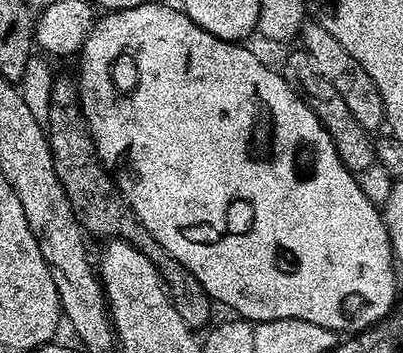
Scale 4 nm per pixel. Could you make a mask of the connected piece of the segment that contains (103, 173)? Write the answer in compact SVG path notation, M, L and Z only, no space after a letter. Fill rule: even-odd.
M55 76L50 110L44 128L46 137L50 141L58 182L64 187L64 195L68 195L68 203L76 215L78 224L89 236L91 233L94 237L102 237L101 239L127 241L132 247L148 255L148 259L157 267L159 275L162 276L166 292L169 293L176 311L180 311L180 319L184 319L184 323L188 323L190 329L205 330L211 324L210 296L206 294L204 287L200 287L196 275L192 275L192 271L184 267L184 263L172 259L172 255L168 255L168 251L164 251L164 247L160 247L160 243L152 239L148 227L140 223L136 211L132 211L132 207L126 202L122 192L118 190L118 185L110 170L102 166L102 160L98 157L98 149L94 146L90 128L82 114L82 105L78 101L78 83L73 76Z

